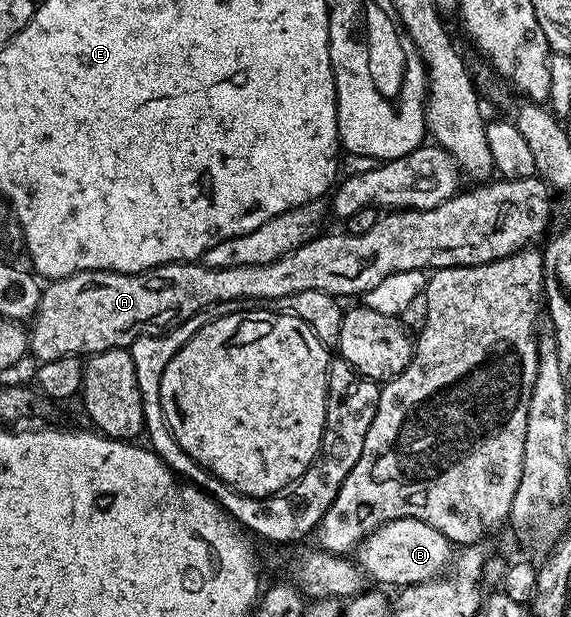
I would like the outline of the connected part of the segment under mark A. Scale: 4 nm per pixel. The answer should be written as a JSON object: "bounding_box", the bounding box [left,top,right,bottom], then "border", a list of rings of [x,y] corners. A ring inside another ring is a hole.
{"bounding_box":[28,174,550,362],"border":[[[537,174],[515,180],[498,178],[490,183],[479,183],[474,186],[478,188],[470,188],[467,192],[466,189],[460,190],[452,198],[440,202],[440,206],[432,206],[428,210],[387,211],[379,215],[376,226],[365,234],[315,235],[294,252],[260,266],[207,268],[201,262],[183,262],[161,264],[146,272],[77,272],[68,278],[49,281],[42,288],[42,297],[28,328],[29,355],[41,362],[65,356],[82,358],[109,348],[129,349],[136,338],[158,336],[192,318],[192,314],[200,314],[208,306],[220,302],[273,302],[300,290],[320,290],[335,298],[358,298],[362,293],[380,286],[380,282],[394,272],[455,268],[458,264],[490,264],[493,260],[508,258],[527,246],[537,245],[537,240],[541,241],[547,235],[546,227],[550,224],[550,185]]]}

